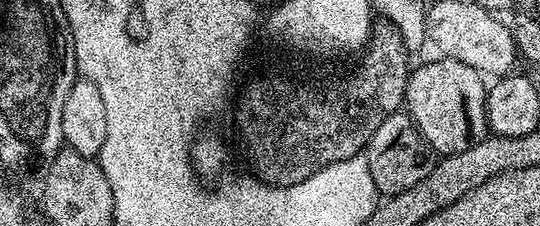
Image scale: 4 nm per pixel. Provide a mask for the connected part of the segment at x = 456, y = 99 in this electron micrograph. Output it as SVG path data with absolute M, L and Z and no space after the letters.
M436 57L433 63L424 63L409 74L406 110L437 156L453 155L482 142L489 134L487 104L485 76L462 61Z

